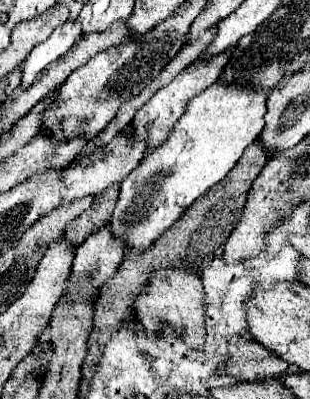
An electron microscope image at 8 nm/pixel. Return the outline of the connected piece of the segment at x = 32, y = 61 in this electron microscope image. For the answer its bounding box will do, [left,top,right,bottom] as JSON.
[20,19,80,89]

